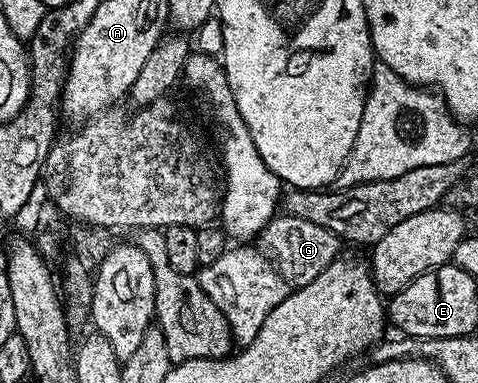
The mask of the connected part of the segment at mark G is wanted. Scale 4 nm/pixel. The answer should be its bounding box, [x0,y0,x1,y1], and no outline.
[260,214,344,289]

